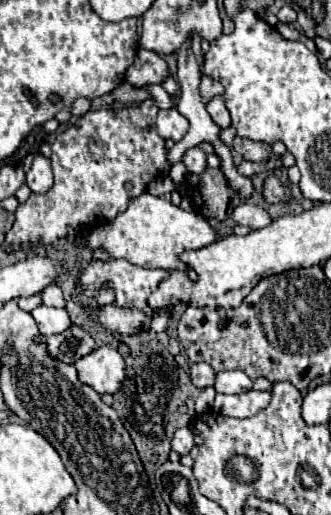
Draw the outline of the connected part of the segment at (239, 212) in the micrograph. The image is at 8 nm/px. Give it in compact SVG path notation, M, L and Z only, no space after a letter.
M239 202L233 208L233 220L237 224L245 224L245 226L251 226L251 228L265 226L265 214L267 212L263 208L247 204L247 202Z

